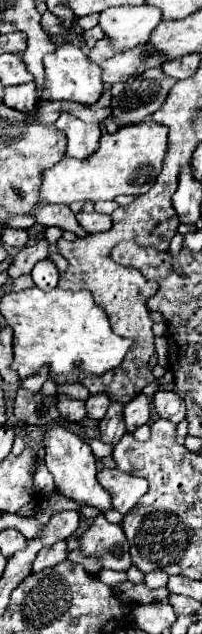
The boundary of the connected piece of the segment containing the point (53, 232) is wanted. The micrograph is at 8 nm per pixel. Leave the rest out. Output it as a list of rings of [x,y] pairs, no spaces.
[[[46,228],[44,238],[46,238],[46,242],[48,242],[48,256],[50,256],[50,254],[54,254],[54,252],[58,252],[56,242],[60,240],[60,236],[62,236],[62,232],[60,232],[60,230],[56,230],[56,228]]]

